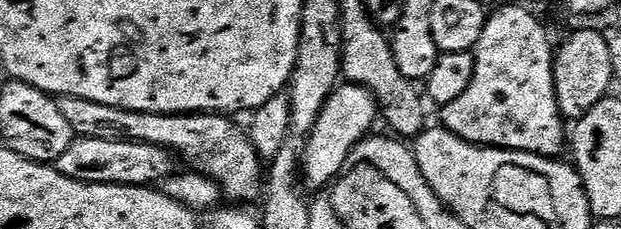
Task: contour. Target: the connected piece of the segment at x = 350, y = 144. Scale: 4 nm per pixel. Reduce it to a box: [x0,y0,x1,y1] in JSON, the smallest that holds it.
[301,82,380,185]

